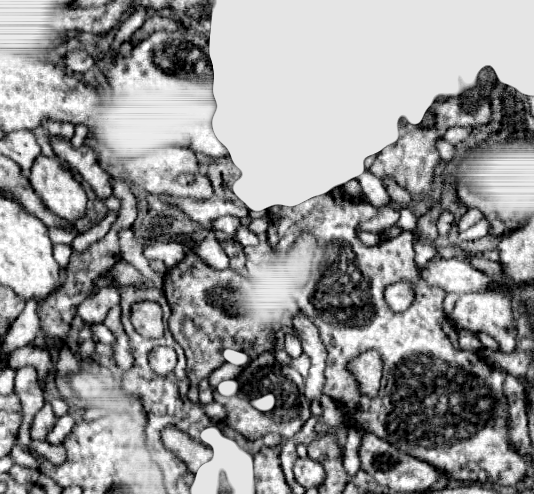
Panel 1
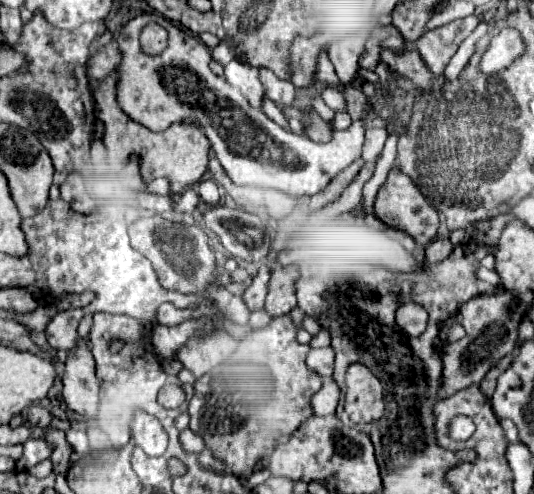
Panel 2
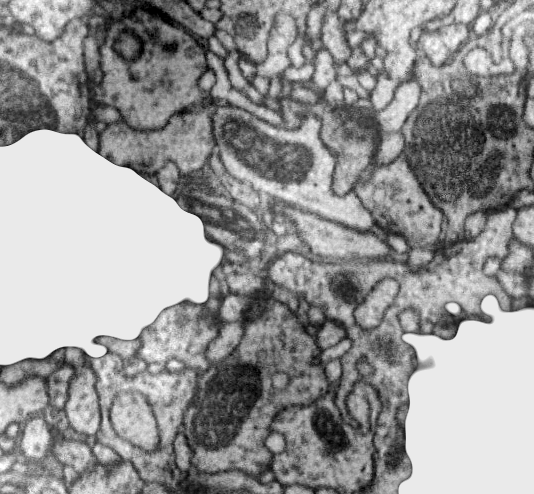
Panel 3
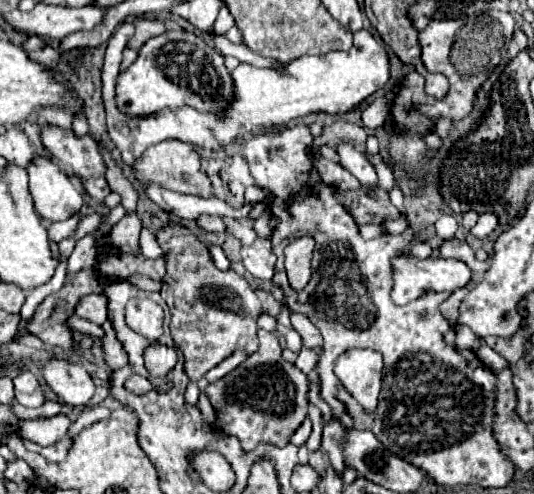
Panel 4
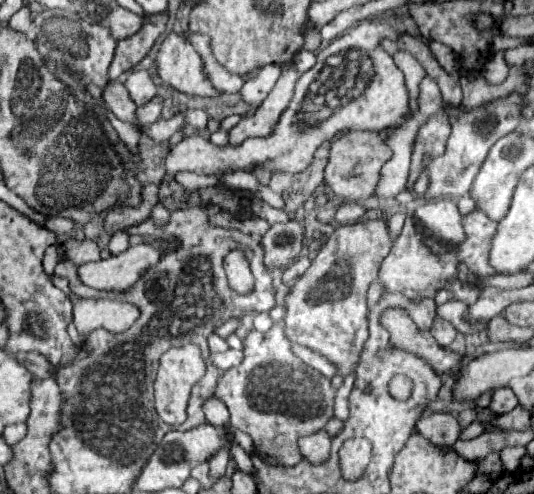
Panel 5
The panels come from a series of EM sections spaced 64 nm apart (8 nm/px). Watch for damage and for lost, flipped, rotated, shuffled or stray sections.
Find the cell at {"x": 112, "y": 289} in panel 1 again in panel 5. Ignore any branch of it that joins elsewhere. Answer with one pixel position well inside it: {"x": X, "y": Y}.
{"x": 453, "y": 311}

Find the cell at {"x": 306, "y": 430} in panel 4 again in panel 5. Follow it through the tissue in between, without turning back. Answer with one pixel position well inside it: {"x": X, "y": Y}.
{"x": 240, "y": 438}

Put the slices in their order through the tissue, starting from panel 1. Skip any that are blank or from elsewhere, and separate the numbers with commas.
1, 4, 5, 2, 3

